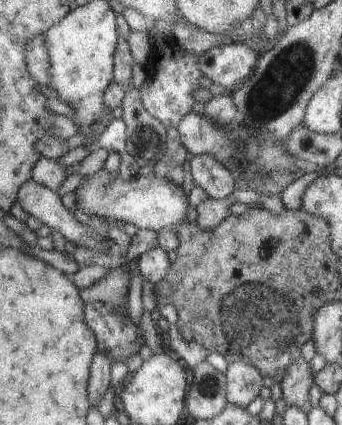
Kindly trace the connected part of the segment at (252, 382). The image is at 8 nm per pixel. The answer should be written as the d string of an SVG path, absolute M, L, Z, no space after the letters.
M239 362L229 364L225 375L228 403L247 408L261 391L263 375L251 364Z

